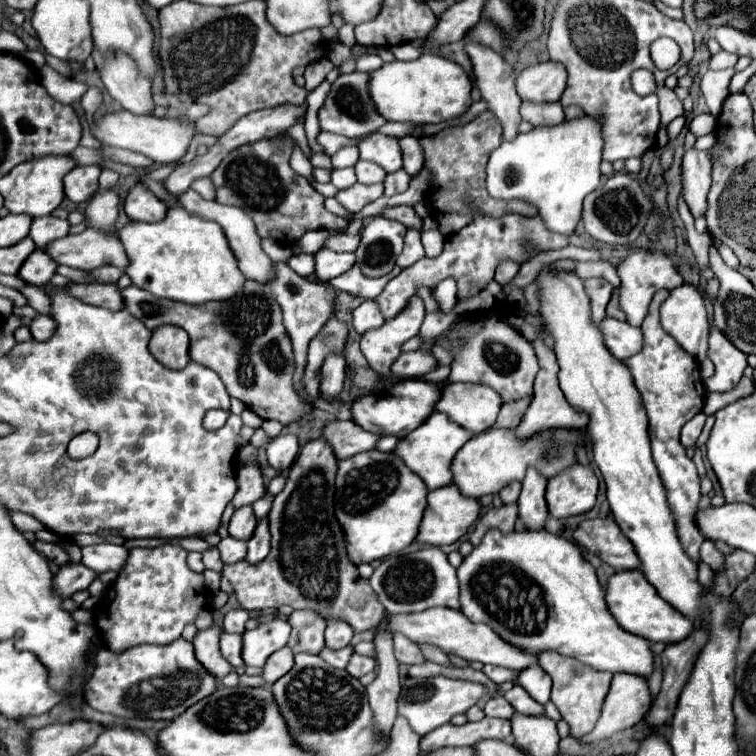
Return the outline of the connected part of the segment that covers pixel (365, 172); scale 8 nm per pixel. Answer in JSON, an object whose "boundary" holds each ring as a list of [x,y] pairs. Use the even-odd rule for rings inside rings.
{"boundary":[[[357,160],[355,164],[355,174],[357,174],[357,180],[361,184],[375,184],[375,182],[383,182],[387,172],[379,166],[379,164],[373,164],[373,162],[367,162],[367,160]]]}

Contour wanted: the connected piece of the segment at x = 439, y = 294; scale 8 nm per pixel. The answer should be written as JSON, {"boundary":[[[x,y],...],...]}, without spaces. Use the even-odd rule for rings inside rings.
{"boundary":[[[447,278],[440,282],[433,292],[433,297],[438,302],[440,309],[448,313],[456,304],[456,282],[453,278]]]}

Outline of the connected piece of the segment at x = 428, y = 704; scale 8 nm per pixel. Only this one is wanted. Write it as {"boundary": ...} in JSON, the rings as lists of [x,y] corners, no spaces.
{"boundary":[[[443,676],[435,678],[405,678],[405,684],[399,694],[399,708],[397,714],[403,716],[411,730],[419,736],[429,734],[431,730],[447,724],[455,714],[465,714],[473,704],[479,702],[479,698],[485,696],[485,688],[475,682],[463,682],[463,680],[449,680]]]}

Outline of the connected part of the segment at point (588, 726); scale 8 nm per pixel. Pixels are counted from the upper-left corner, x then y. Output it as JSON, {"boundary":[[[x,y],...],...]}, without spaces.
{"boundary":[[[541,652],[541,654],[537,654],[537,658],[539,658],[539,666],[553,678],[551,700],[559,708],[563,720],[571,726],[571,736],[581,738],[581,736],[589,734],[595,728],[595,722],[601,714],[601,704],[605,700],[613,674],[597,672],[589,666],[581,666],[581,662],[559,656],[557,652]]]}

